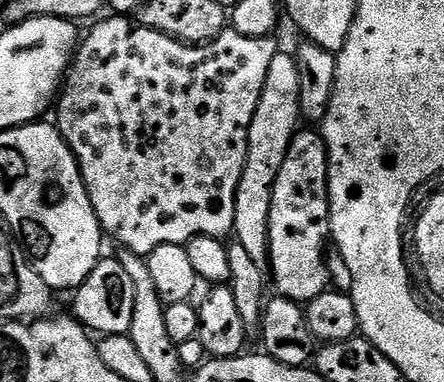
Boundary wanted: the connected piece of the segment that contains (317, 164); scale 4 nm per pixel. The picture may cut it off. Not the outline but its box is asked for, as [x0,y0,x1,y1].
[269,129,330,305]

